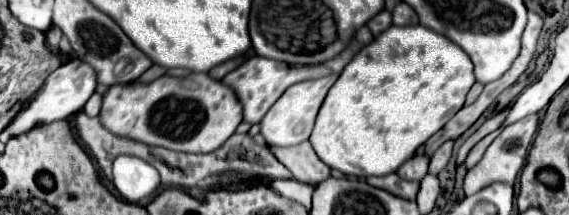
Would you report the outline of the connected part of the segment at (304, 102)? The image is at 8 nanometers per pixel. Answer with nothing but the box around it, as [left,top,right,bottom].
[261,75,337,147]

